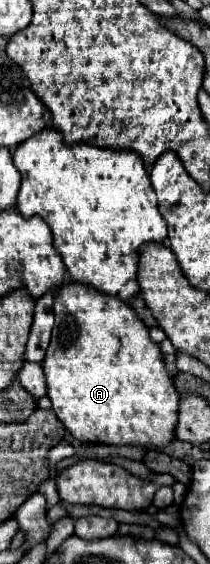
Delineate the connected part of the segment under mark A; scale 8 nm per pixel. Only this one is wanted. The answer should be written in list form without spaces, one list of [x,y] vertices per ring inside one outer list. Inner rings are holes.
[[[71,282],[71,284],[65,284],[57,290],[57,296],[55,296],[55,320],[57,320],[57,326],[53,328],[53,338],[51,338],[51,344],[49,344],[49,350],[47,350],[47,356],[43,360],[43,370],[45,370],[45,376],[47,376],[47,390],[49,390],[49,398],[53,402],[53,412],[55,416],[65,424],[65,428],[81,442],[91,442],[91,444],[109,444],[109,446],[139,446],[139,448],[165,448],[173,442],[175,438],[175,426],[179,422],[177,414],[179,414],[179,392],[175,390],[175,384],[173,384],[173,374],[167,372],[165,368],[165,362],[163,362],[163,354],[161,354],[161,348],[159,344],[155,344],[149,336],[149,328],[137,318],[135,310],[127,304],[127,302],[121,302],[119,298],[113,298],[113,296],[107,296],[107,294],[101,294],[97,292],[95,288],[91,286],[85,286],[85,284],[77,284],[77,282]]]

